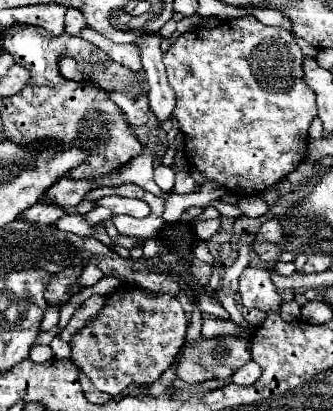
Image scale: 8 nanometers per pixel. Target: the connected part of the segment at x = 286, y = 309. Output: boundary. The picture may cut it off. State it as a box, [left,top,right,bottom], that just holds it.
[281,302,301,320]

